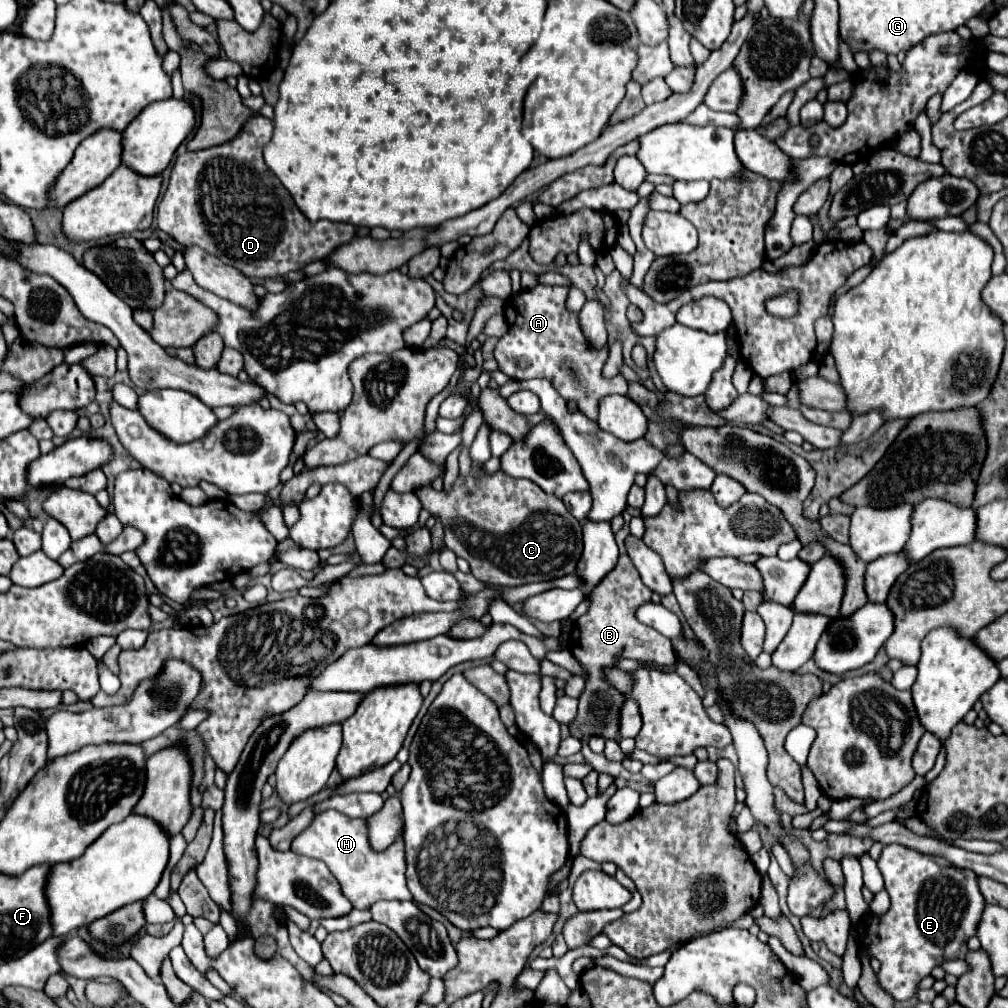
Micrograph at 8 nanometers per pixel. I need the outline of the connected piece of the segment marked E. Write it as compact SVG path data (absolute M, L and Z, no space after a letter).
M889 844L877 862L891 896L891 908L881 914L861 916L857 922L857 942L869 958L881 962L877 984L895 1002L917 994L919 982L931 974L941 960L959 960L967 954L967 940L975 936L985 898L981 896L977 874L959 870L949 860L933 854Z

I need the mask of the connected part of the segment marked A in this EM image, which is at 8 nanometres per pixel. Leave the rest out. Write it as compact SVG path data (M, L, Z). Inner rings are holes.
M537 284L531 290L521 290L517 296L511 296L505 302L505 320L509 324L509 332L499 338L493 358L497 360L499 370L511 380L551 380L561 398L567 402L573 400L581 414L597 422L599 400L609 394L627 394L627 382L623 374L613 378L603 376L601 370L607 362L609 346L605 344L603 348L593 350L579 326L579 314L567 310L565 306L567 294L567 286Z

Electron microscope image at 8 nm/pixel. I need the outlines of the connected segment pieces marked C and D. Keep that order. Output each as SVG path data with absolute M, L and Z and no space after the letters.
M471 464L469 476L467 476L467 478L457 476L457 480L453 482L453 488L451 488L449 492L445 492L445 490L437 492L437 490L433 490L433 486L429 484L429 488L419 488L419 490L415 490L415 494L417 494L417 498L421 500L421 506L423 506L431 516L435 516L435 518L441 520L441 524L443 524L443 534L445 534L445 536L443 536L445 546L451 548L459 558L463 558L463 560L469 562L471 574L473 574L477 580L483 578L483 580L479 580L479 582L485 582L485 584L501 584L501 586L521 586L521 584L529 584L529 582L555 580L555 578L561 578L561 576L567 576L567 574L575 572L575 568L577 568L577 562L579 562L581 552L583 552L583 538L581 538L581 524L579 524L579 520L575 520L575 518L571 516L571 512L565 508L565 504L563 504L561 498L549 496L549 494L541 492L541 488L537 488L537 484L533 484L531 480L513 480L511 476L505 476L501 470L489 476L489 474L483 474L481 464Z
M261 114L249 118L241 132L227 144L209 150L185 152L175 158L167 194L157 208L157 224L163 232L173 236L179 244L195 244L205 252L217 256L225 264L237 268L243 276L279 278L291 270L301 270L309 262L317 262L331 254L337 246L355 238L355 226L335 224L329 220L309 222L293 204L289 192L277 176L263 162L263 144L273 134L273 122Z

